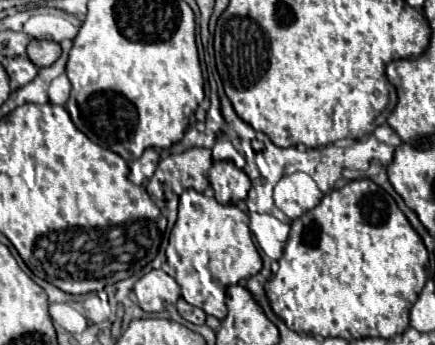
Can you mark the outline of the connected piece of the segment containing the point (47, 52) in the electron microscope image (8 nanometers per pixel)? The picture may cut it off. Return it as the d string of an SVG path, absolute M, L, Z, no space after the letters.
M31 39L27 47L27 55L33 63L37 63L39 69L49 67L59 59L61 45L55 41L47 41L47 39Z

